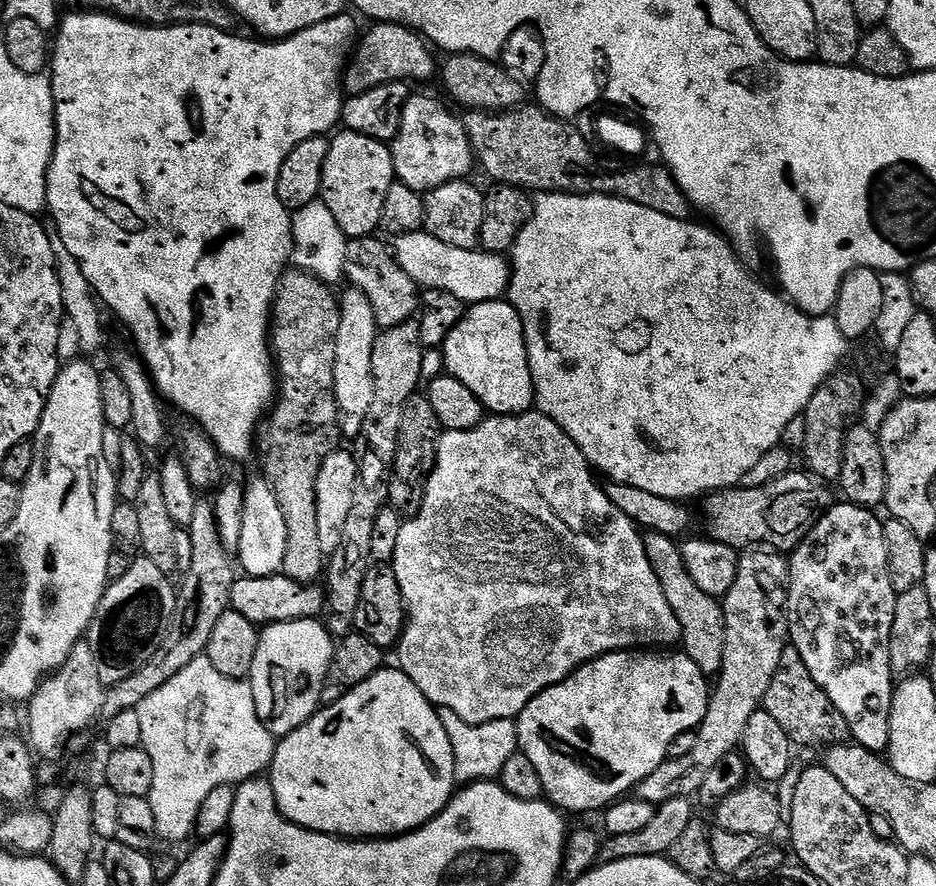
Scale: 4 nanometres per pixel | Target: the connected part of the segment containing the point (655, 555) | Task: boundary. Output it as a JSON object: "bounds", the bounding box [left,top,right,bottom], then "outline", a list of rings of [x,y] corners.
{"bounds":[644,531,726,678],"outline":[[[649,531],[644,536],[644,544],[649,560],[653,564],[654,572],[660,579],[662,591],[666,594],[666,601],[670,602],[671,609],[681,622],[679,643],[682,647],[684,646],[682,648],[683,655],[688,656],[690,662],[694,662],[694,666],[698,666],[698,670],[704,672],[705,677],[715,678],[719,676],[722,670],[722,650],[726,650],[726,618],[724,617],[723,603],[717,597],[707,596],[702,590],[698,590],[694,578],[690,578],[690,574],[686,570],[686,562],[680,553],[680,544],[673,537]]]}

